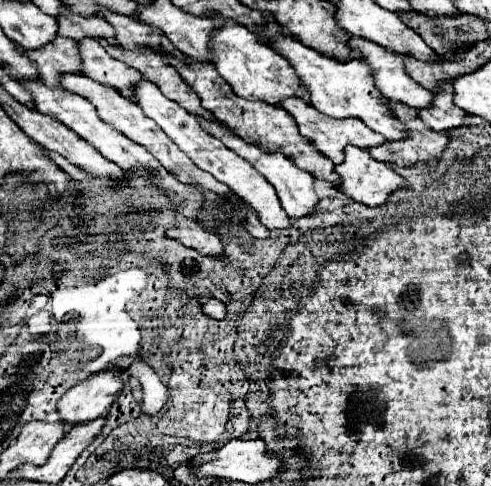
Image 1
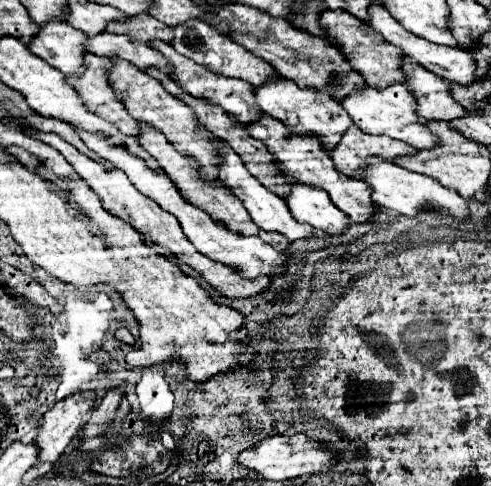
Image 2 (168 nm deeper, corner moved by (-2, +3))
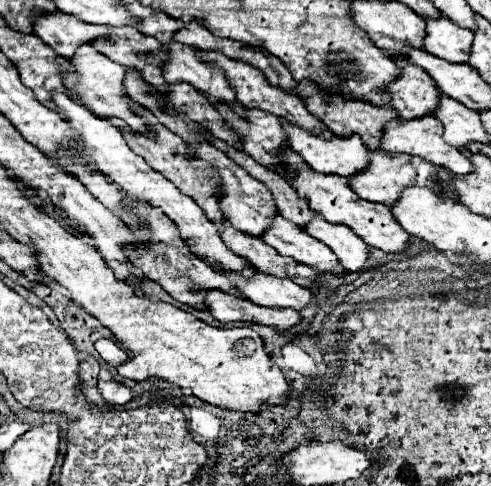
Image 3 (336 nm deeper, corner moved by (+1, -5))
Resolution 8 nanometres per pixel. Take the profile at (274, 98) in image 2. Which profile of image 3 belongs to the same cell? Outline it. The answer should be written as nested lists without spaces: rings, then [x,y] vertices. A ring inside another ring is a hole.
[[[282,120],[282,126],[288,134],[288,142],[292,146],[294,152],[298,152],[306,164],[310,164],[310,168],[314,168],[316,172],[322,174],[338,174],[344,178],[350,178],[358,172],[362,172],[364,168],[370,166],[370,156],[368,156],[368,148],[362,144],[362,140],[358,136],[350,136],[350,138],[340,138],[332,132],[324,132],[324,134],[310,134],[298,126],[292,126],[290,122]]]

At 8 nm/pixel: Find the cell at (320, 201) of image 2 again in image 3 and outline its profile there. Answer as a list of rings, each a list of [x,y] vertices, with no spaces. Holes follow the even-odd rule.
[[[316,216],[308,226],[306,232],[324,242],[342,262],[342,266],[350,272],[362,272],[364,264],[370,256],[370,248],[362,242],[362,238],[358,238],[354,232],[350,232],[350,228],[346,226],[336,226],[330,224],[326,220],[322,220],[322,216]]]

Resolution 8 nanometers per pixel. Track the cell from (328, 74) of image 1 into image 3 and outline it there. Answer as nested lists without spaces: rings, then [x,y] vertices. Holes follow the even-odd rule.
[[[424,116],[424,118],[416,118],[416,120],[392,120],[390,124],[386,124],[386,130],[382,132],[382,150],[420,156],[436,166],[448,168],[454,174],[474,172],[472,162],[460,150],[450,148],[450,144],[446,144],[442,140],[442,124],[438,124],[436,116]]]

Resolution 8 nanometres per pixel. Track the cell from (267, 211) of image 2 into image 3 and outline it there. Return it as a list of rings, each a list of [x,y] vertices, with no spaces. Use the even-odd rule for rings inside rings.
[[[282,216],[272,218],[272,226],[266,230],[262,240],[278,250],[278,254],[290,256],[300,264],[318,268],[320,272],[328,272],[332,276],[348,274],[348,270],[338,262],[336,254],[326,244],[308,236],[302,228],[294,226]]]

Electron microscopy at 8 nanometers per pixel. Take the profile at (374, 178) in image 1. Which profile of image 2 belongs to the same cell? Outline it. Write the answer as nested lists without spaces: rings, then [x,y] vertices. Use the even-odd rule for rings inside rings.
[[[369,156],[369,164],[365,164],[365,168],[361,168],[361,172],[357,172],[357,176],[353,176],[355,180],[365,180],[371,184],[373,190],[373,204],[379,208],[387,208],[393,210],[397,214],[403,216],[415,216],[419,210],[423,208],[443,208],[449,210],[449,214],[453,214],[455,220],[465,220],[469,216],[467,212],[467,200],[463,200],[455,190],[441,186],[437,180],[417,174],[417,172],[409,172],[389,160],[381,160],[379,156]]]

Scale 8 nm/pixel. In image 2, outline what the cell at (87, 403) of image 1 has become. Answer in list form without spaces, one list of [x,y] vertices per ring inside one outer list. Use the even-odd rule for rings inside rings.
[[[93,390],[77,392],[59,400],[51,410],[45,412],[43,424],[35,438],[35,444],[41,448],[35,466],[41,466],[43,462],[55,464],[59,460],[77,430],[89,418],[95,406],[95,398],[97,394]]]

